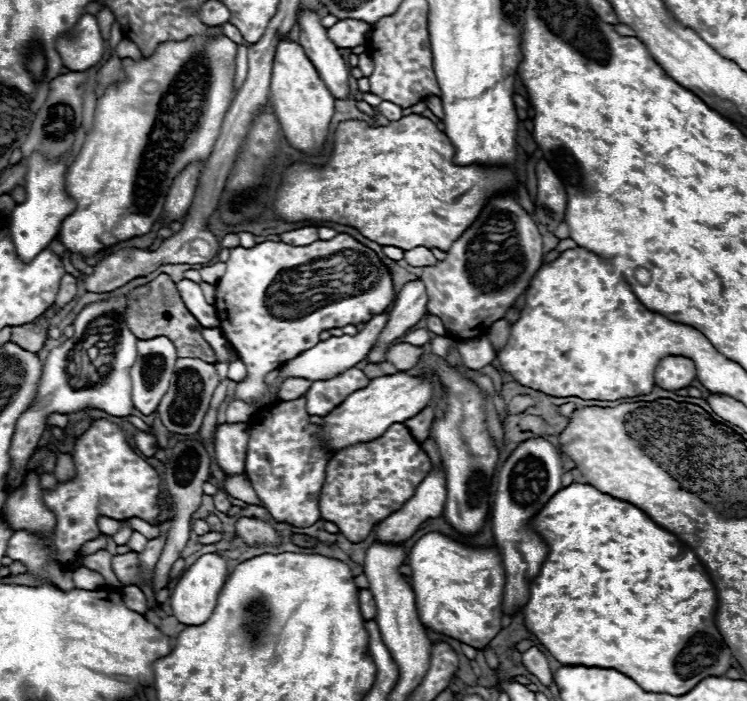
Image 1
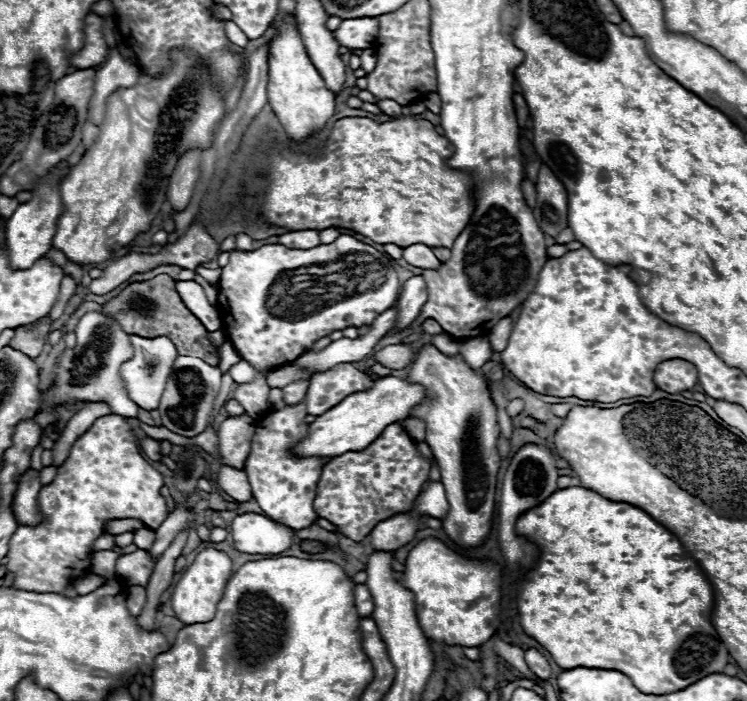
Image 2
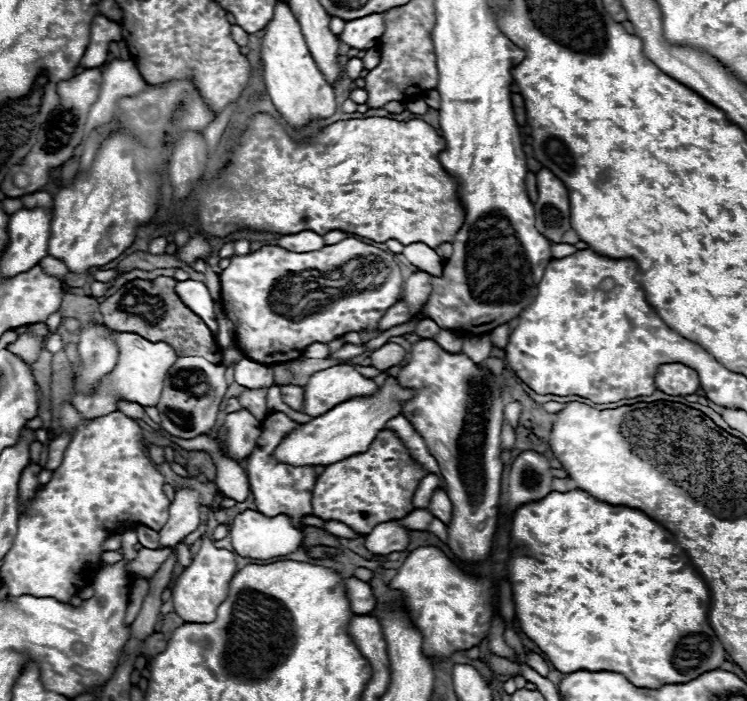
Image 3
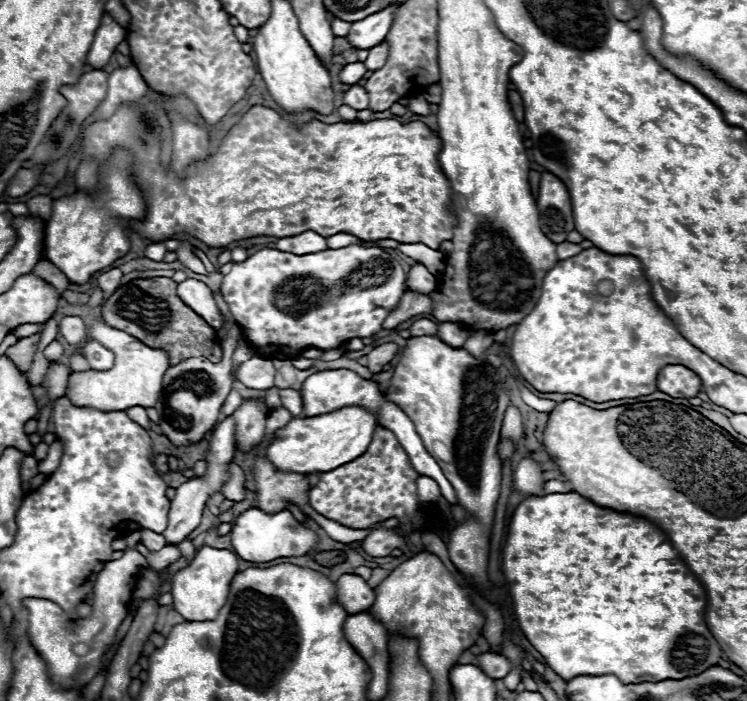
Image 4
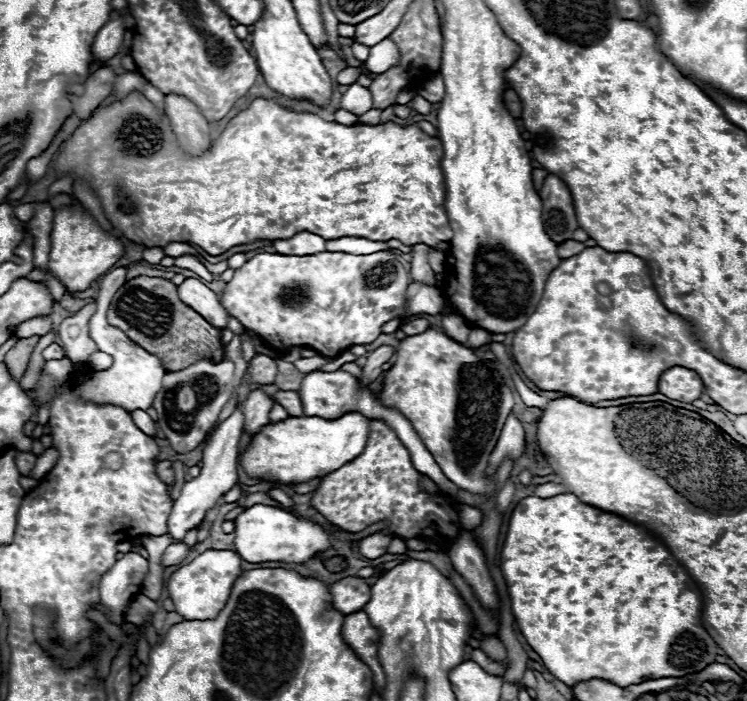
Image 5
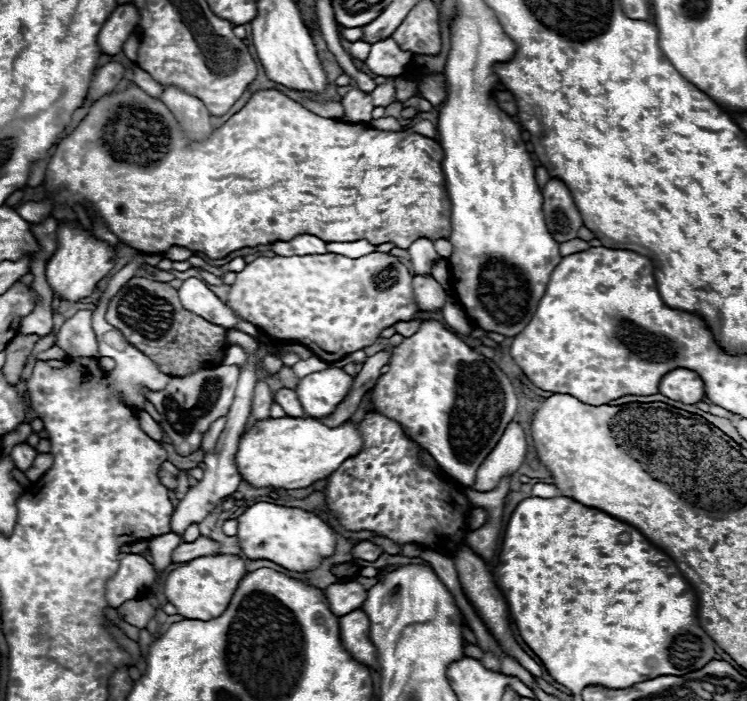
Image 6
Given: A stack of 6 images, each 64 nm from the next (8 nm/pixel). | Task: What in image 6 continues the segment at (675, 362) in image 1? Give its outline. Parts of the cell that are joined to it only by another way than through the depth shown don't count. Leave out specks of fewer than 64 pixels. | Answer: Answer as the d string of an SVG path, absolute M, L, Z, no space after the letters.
M676 368L664 376L660 382L660 394L684 404L696 404L706 396L702 378L686 368Z

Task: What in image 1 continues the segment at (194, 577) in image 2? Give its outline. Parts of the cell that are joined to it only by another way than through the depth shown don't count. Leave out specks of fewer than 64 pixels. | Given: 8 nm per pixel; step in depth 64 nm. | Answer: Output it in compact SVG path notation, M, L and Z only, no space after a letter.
M202 554L182 576L180 580L176 582L174 590L172 590L172 596L170 596L170 606L172 606L172 612L174 616L178 618L178 622L186 624L186 626L200 626L204 624L214 608L216 608L216 600L218 600L218 594L220 590L224 588L224 582L228 578L228 564L222 556L218 554Z

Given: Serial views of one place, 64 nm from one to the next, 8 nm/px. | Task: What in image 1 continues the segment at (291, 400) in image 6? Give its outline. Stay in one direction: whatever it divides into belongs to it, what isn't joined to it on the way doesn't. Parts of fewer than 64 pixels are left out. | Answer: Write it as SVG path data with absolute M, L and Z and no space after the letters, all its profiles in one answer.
M286 378L280 386L280 398L286 402L296 400L296 398L304 396L308 388L310 388L310 380L306 380L306 378Z

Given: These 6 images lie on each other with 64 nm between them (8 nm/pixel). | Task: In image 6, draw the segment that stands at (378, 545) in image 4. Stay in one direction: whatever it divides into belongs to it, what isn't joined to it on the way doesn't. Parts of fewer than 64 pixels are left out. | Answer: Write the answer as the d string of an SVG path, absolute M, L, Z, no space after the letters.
M364 540L364 542L360 542L360 544L356 544L352 550L350 550L350 554L356 558L356 560L376 560L380 554L382 554L382 550L378 548L378 546L374 546L372 542L368 542L368 540Z

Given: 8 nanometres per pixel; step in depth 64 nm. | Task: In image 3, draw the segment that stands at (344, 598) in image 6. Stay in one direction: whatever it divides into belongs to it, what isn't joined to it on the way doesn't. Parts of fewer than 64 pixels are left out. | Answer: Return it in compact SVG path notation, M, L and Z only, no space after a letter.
M354 576L344 578L346 584L346 596L350 602L350 610L354 614L370 614L376 606L376 598L372 594L372 588L368 582L362 582Z

